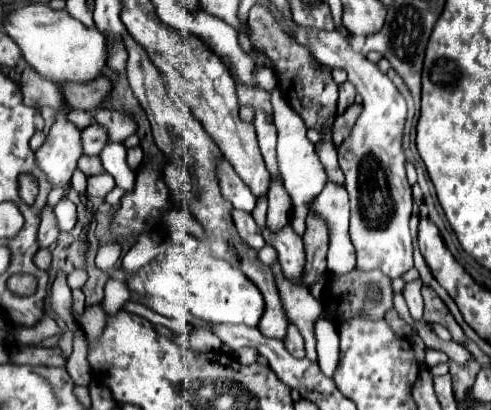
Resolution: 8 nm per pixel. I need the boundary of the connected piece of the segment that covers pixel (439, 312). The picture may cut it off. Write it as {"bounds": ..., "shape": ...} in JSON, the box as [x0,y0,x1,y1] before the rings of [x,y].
{"bounds":[423,286,467,344],"shape":[[[423,286],[423,300],[425,300],[425,316],[423,316],[423,320],[425,322],[443,324],[451,332],[453,340],[459,342],[459,344],[463,344],[467,338],[465,338],[461,326],[455,322],[455,318],[447,310],[447,306],[443,304],[443,300],[431,288],[427,288],[427,286]]]}

